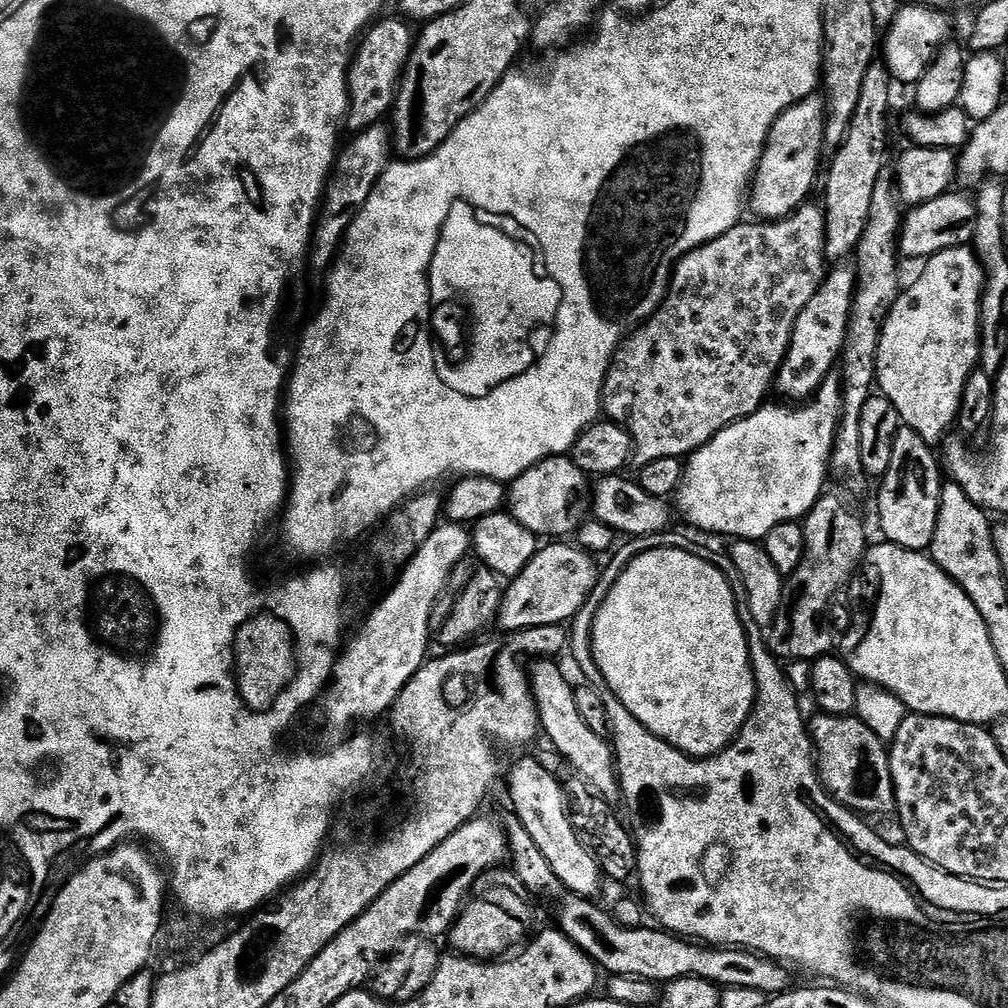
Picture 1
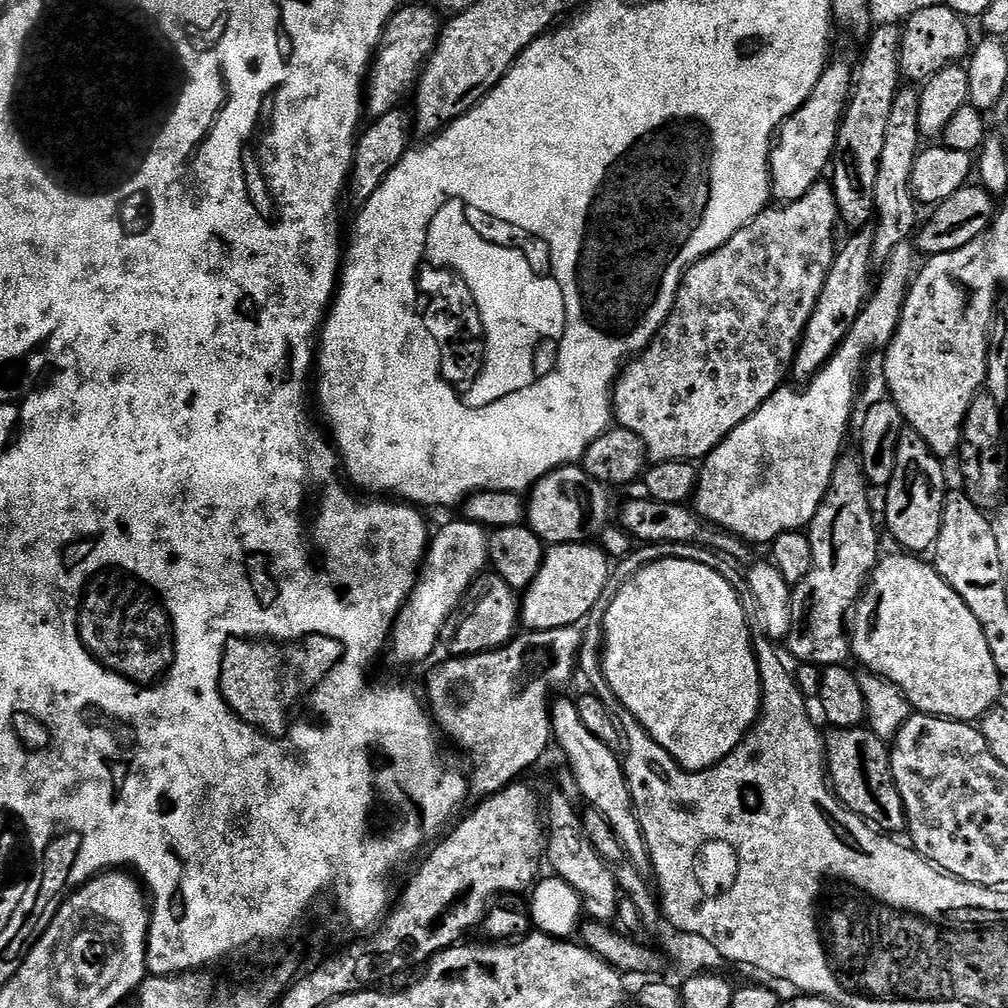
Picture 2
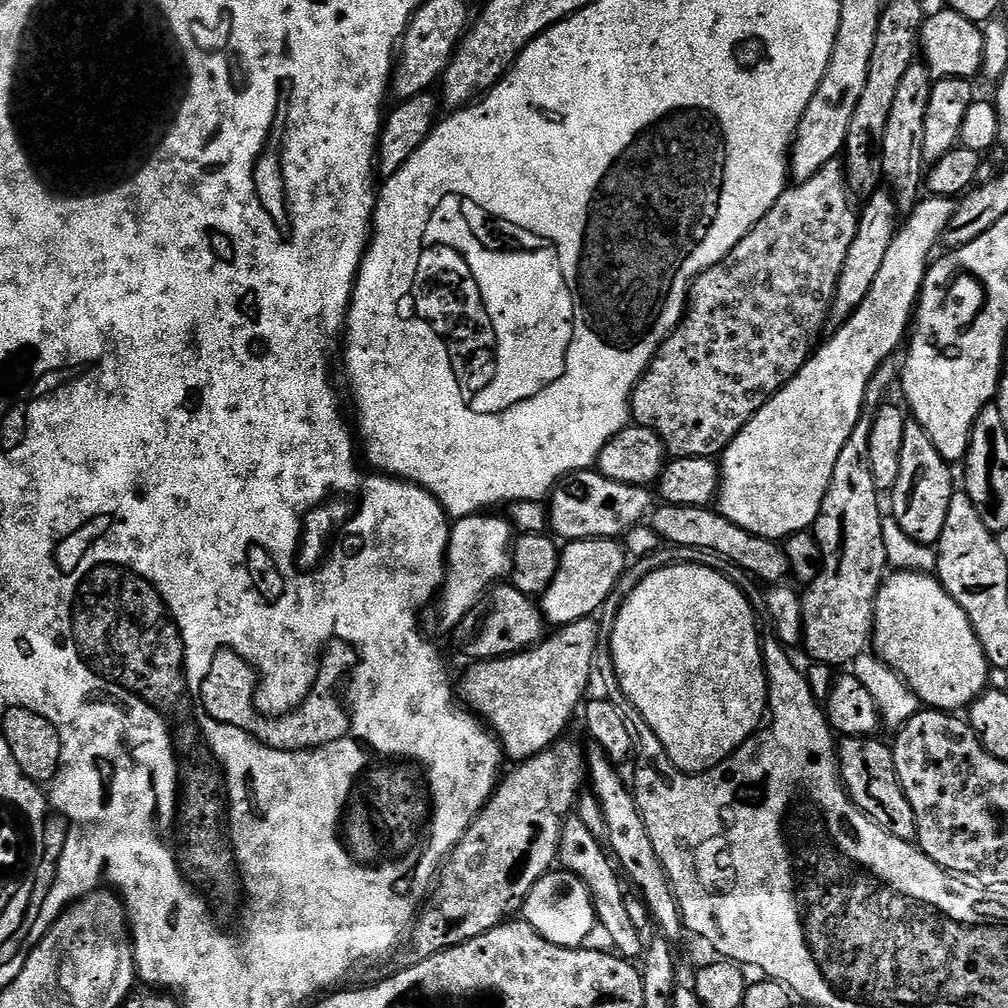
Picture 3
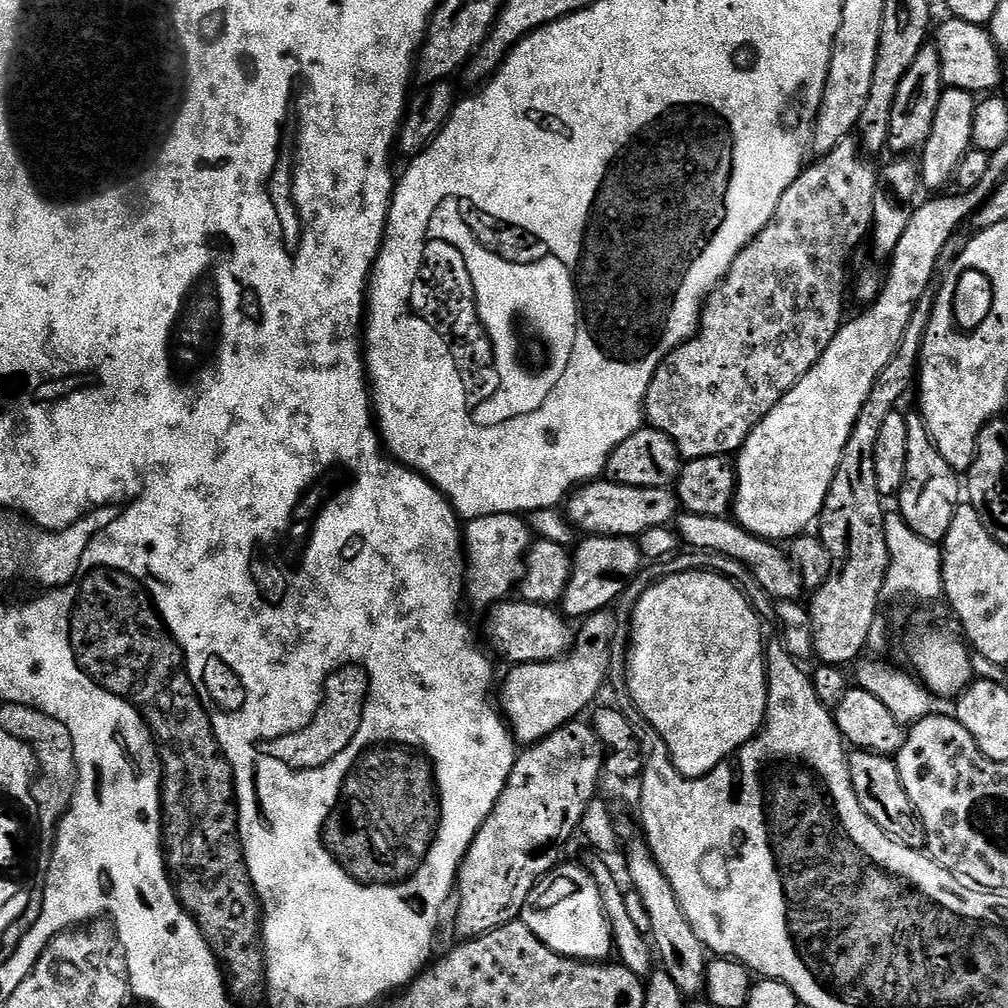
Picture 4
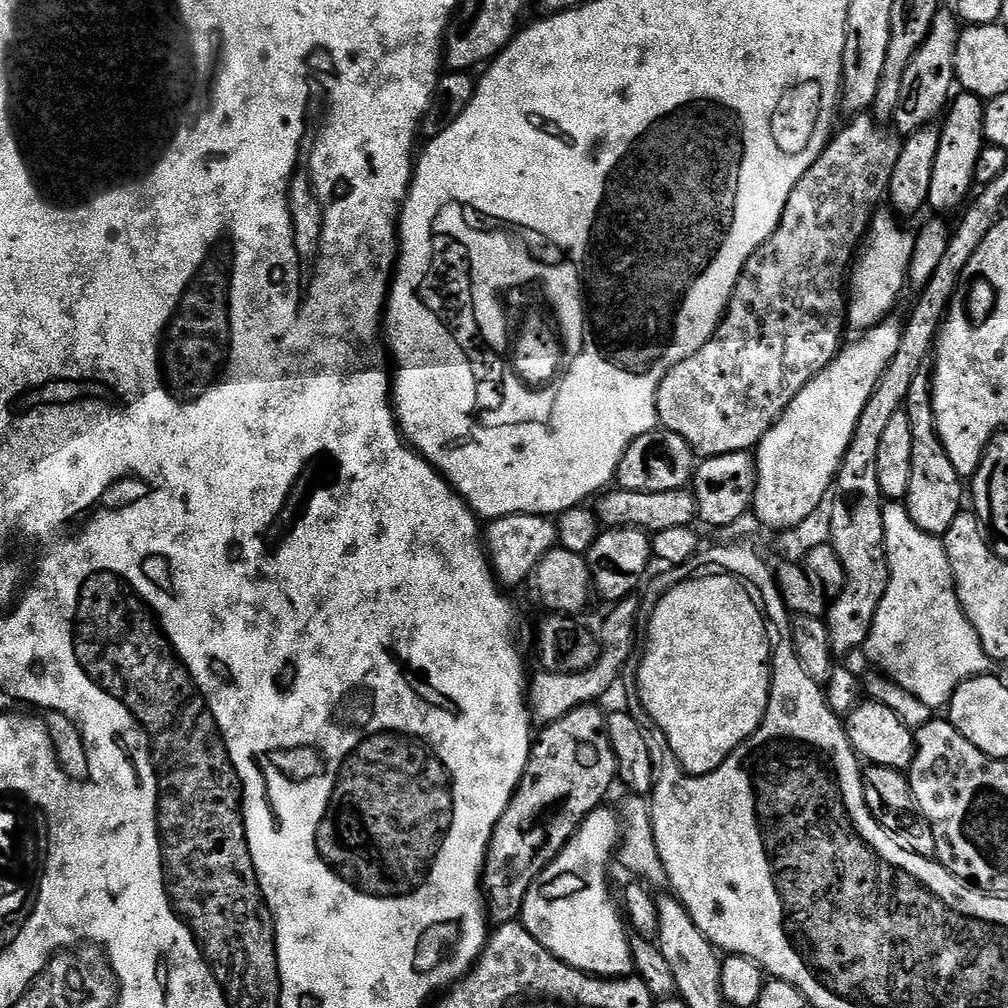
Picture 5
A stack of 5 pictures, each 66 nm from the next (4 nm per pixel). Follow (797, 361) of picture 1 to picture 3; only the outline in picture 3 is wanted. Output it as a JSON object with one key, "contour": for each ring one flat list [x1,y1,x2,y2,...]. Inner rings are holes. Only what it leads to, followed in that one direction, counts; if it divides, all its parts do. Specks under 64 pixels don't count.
{"contour":[[877,190,867,197,865,204,868,205,859,209,858,230,854,234,854,242,850,242,846,262,842,262,842,274,838,278,838,286,832,299,830,320,836,326,845,324,854,314,854,310,858,310,862,298,870,294,870,286,874,286,874,278,886,258,886,250,890,250,890,242,896,237,898,209,893,193,888,190]]}

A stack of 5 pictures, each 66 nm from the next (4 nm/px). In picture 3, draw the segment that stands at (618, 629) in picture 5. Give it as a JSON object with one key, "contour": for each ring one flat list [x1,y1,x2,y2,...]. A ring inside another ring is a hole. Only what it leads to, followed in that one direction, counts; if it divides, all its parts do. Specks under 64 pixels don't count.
{"contour":[[589,618,586,620,579,620,573,624,565,624,559,629,560,632,557,636,549,635,547,638,540,641,539,644,535,644,533,648,527,648,524,652,519,652,513,656,503,656,497,660,481,660,479,662,469,663,469,668,465,670,464,677,459,677,458,680,458,696,462,701,463,707,467,711,475,714,487,727,490,729,493,736,500,741,500,747,503,755,512,759,512,762,523,762,534,758,539,752,544,752,546,749,552,747,557,740,561,739,565,735,564,732,568,728,568,723,572,720,572,715,577,715,578,709,585,703,586,695,584,691,588,688,588,683,592,680,592,663,596,660,596,647,600,644,600,628,596,625,595,619]]}

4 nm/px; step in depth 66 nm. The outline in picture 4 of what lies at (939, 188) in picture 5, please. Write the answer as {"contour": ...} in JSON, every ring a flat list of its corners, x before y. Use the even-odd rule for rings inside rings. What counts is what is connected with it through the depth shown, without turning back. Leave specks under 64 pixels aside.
{"contour":[[945,87,943,94,938,98,938,108,934,110,934,126,930,126,930,138,926,138,918,156,920,182,925,189,929,188,932,191,929,193,939,193,947,189,944,187,948,183,953,183,965,154,973,147,972,131,977,103,977,97,973,93,961,88]]}

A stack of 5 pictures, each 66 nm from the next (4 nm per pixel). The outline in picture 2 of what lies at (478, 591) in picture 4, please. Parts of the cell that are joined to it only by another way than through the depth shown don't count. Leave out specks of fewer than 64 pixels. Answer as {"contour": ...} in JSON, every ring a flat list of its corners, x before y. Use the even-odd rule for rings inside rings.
{"contour":[[463,518,452,520,444,524,440,529,435,529,428,545,428,555,425,556,420,575,416,581,416,588,412,591,403,610,396,615,396,623,393,624,390,633,390,650,392,656,400,664,420,664,441,643,440,631,444,624,452,616,453,612,460,607,462,601,467,597,469,588,476,583,477,576,483,576,489,567,488,541,489,533,482,525,475,524]]}

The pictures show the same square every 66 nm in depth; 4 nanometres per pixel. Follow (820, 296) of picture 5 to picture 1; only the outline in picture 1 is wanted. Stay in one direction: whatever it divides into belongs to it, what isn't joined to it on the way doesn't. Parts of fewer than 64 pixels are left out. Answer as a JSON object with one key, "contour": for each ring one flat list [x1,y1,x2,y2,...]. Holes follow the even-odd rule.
{"contour":[[805,202,792,213,791,216,783,216,781,220,765,220,747,224,741,222,735,224,726,234,698,246,676,264,672,271,672,280,668,284,668,294,660,304,660,309,648,320,631,338,620,345,620,349,614,354,612,365,604,379,604,395,602,397,602,412,611,423,625,428,632,439,634,460,637,465,643,466,650,462,658,462,658,458,674,458,675,456,687,458,705,444,710,442,726,426,733,424,735,420,744,420,750,414,754,414,769,399,768,391,773,391,776,375,780,364,784,361,784,355,788,352,790,338,794,330,794,322,798,322,798,314,806,310,806,302,814,298,818,286,826,275,826,257,824,255,824,209,819,203]]}

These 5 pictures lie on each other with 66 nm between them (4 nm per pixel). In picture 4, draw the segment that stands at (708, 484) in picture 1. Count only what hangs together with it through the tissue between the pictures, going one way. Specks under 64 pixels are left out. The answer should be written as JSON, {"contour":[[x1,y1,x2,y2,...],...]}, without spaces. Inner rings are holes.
{"contour":[[979,187,957,191,957,196,940,194,928,198,932,200,925,204,923,201,914,209,910,226,906,226,902,238,898,238,898,246,892,251,892,265,888,268,888,277,883,277,876,299,865,307,868,309,861,316,856,316,853,320,851,317,840,325,838,334,834,334,834,342,826,346,818,363,780,399,778,406,774,406,774,410,770,410,770,414,766,414,762,422,758,422,758,426,754,426,734,460,734,519,750,534,761,536,763,540,788,542,807,533,811,529,808,527,811,524,813,527,819,521,826,494,838,470,838,462,842,462,842,450,846,450,850,430,854,430,854,422,858,422,858,410,862,410,862,402,866,402,878,374,886,370,886,362,894,358,894,350,898,350,898,342,902,342,902,334,906,334,910,314,914,314,914,306,931,289,928,287,932,284,932,275,935,274,936,267,940,264,940,255,947,250,952,235,963,226,964,220,971,221,977,209,988,199,990,194,985,190]]}

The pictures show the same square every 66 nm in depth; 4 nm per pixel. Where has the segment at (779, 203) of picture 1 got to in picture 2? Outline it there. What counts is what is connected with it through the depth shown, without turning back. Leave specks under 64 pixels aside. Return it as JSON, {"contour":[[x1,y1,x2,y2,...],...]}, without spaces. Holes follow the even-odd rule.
{"contour":[[835,60,825,67,810,98,806,98,803,106,778,129,778,139,772,145,768,162,770,192,777,201,787,202,802,198,806,190,821,183,823,176,820,175,829,171,832,157,836,155,836,135,840,129,840,119,848,106,848,97,852,95,854,68,851,63,848,65]]}

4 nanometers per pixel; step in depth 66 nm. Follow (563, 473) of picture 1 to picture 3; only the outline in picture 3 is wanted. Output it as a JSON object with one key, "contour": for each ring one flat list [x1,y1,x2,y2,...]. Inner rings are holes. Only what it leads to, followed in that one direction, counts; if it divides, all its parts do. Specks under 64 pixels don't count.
{"contour":[[595,470,577,472,563,486,557,487,547,501,546,507,551,535,564,542,623,538,630,529,643,525,649,519,654,508,652,496,654,500,653,489,643,484,614,482]]}

